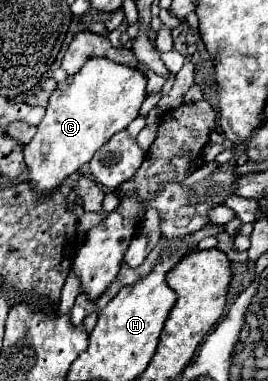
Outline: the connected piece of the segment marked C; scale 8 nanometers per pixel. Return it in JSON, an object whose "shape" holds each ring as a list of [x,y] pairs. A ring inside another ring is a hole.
{"shape":[[[105,57],[89,59],[79,73],[69,75],[49,97],[47,113],[37,127],[37,135],[23,147],[29,183],[37,193],[57,189],[71,173],[91,161],[93,153],[115,133],[123,131],[147,99],[147,77],[123,63]]]}

